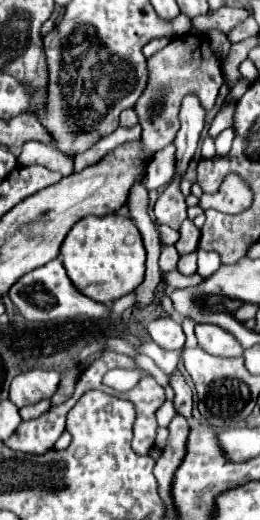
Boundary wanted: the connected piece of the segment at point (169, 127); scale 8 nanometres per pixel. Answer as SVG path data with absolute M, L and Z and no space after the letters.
M190 34L172 40L166 48L148 58L148 72L150 80L142 98L138 98L136 102L136 112L142 124L142 138L140 138L142 146L150 152L158 152L166 144L170 144L178 132L178 110L184 94L196 92L200 96L202 106L210 110L224 80L208 40L204 36L190 36Z

